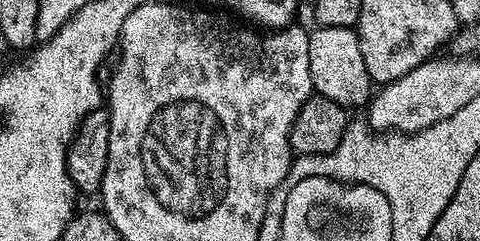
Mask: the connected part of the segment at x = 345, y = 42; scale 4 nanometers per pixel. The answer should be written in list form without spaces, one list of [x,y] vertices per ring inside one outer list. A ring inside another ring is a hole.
[[[317,26],[309,35],[309,67],[314,91],[327,96],[327,100],[346,108],[364,107],[370,101],[371,83],[356,29]]]

